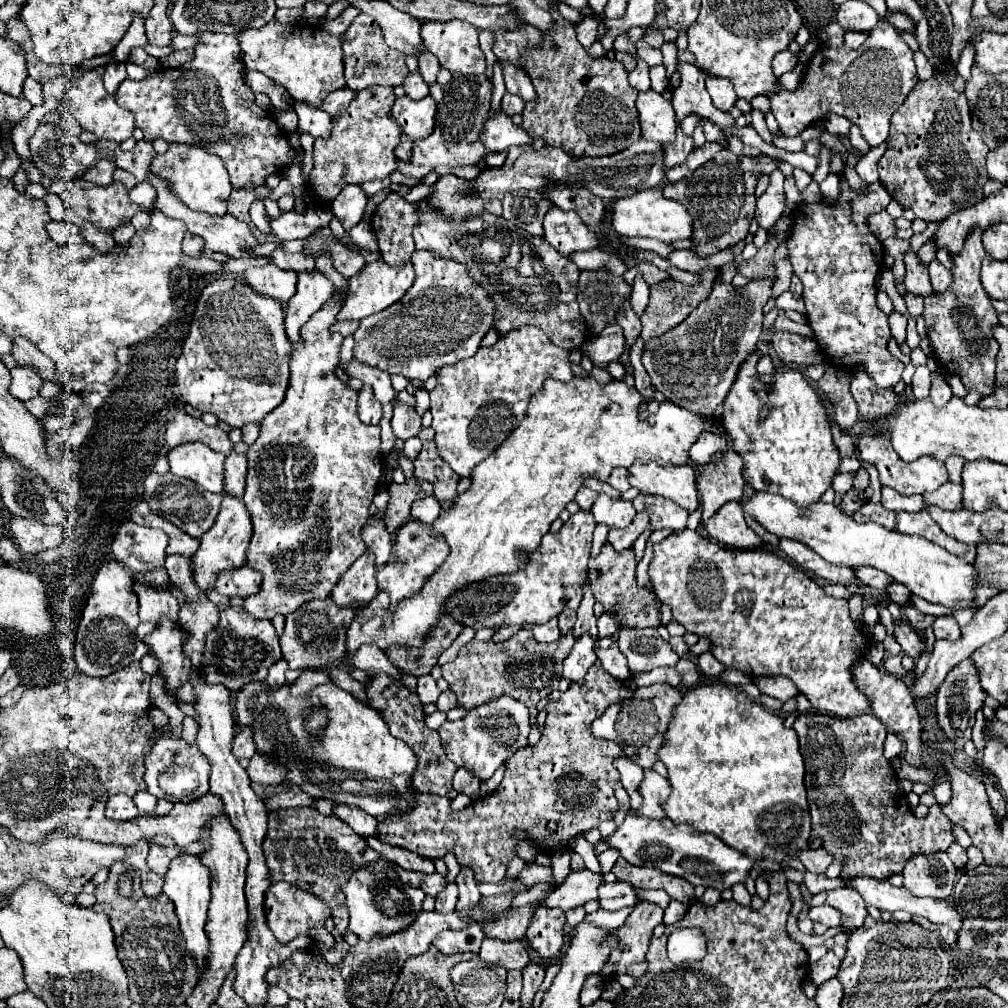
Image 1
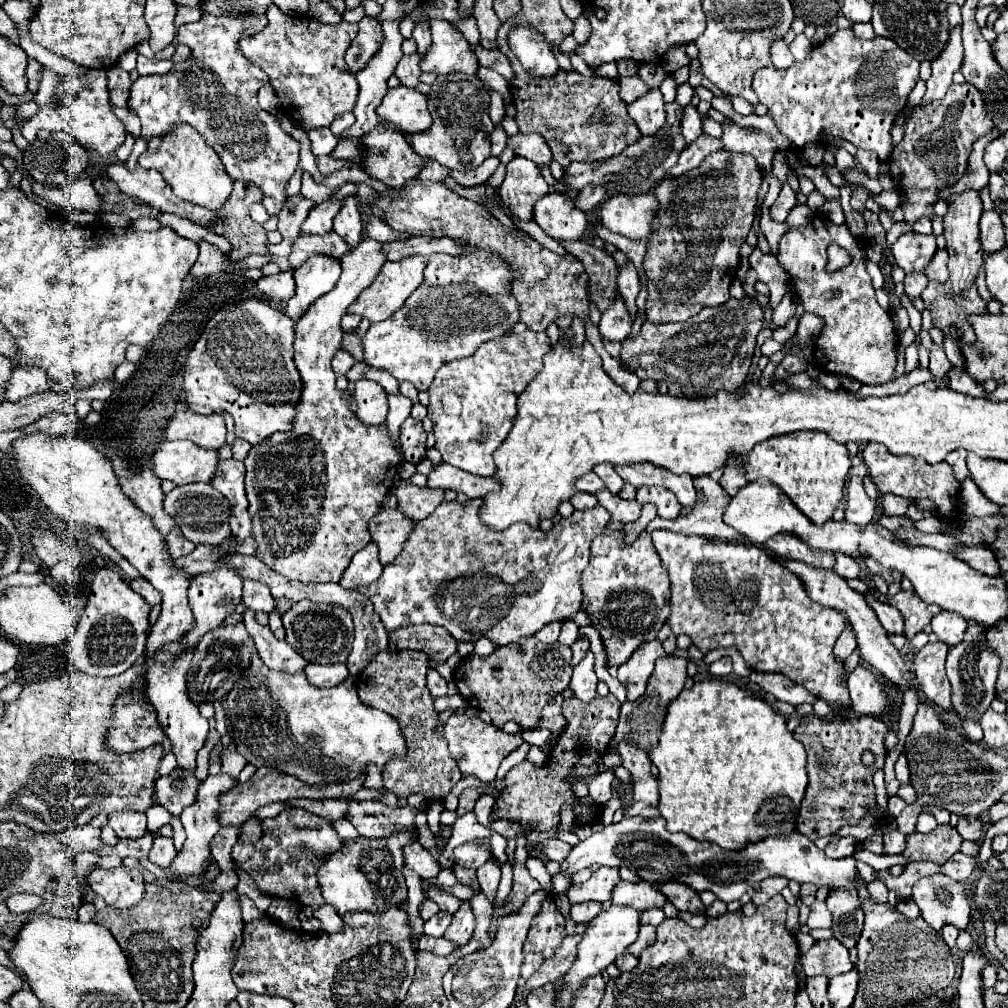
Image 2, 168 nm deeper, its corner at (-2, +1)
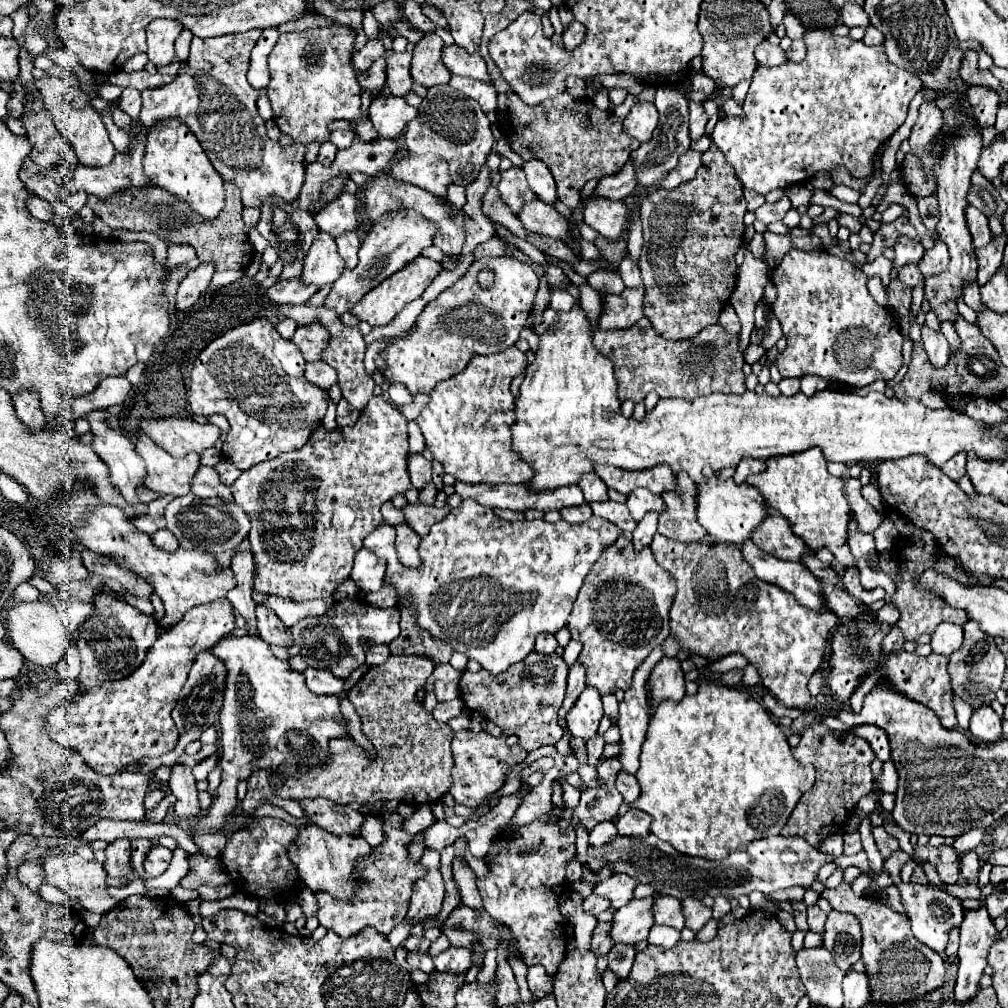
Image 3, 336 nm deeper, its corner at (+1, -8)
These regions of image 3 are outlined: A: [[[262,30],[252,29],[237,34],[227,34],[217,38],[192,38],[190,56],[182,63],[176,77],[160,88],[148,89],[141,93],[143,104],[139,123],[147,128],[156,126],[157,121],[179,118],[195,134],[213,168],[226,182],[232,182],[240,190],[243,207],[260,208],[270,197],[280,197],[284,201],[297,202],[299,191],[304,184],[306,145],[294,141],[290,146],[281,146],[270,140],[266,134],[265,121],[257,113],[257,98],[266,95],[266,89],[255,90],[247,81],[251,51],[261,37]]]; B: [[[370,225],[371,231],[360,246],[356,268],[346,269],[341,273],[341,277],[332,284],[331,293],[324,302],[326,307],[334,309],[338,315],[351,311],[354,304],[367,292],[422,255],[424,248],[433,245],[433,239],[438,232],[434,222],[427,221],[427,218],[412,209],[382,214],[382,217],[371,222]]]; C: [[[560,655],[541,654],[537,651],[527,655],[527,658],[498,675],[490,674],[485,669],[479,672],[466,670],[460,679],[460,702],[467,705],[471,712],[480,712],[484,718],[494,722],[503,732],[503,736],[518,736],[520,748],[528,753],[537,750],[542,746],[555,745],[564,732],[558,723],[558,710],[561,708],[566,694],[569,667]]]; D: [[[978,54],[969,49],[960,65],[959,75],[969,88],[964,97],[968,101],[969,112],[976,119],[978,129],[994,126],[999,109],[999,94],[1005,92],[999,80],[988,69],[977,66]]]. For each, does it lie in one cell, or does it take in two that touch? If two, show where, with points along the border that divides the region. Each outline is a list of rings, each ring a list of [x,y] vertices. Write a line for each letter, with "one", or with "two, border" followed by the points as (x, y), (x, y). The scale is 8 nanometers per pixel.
A: one
B: one
C: one
D: two, border (969, 87), (971, 85), (986, 85), (996, 91)

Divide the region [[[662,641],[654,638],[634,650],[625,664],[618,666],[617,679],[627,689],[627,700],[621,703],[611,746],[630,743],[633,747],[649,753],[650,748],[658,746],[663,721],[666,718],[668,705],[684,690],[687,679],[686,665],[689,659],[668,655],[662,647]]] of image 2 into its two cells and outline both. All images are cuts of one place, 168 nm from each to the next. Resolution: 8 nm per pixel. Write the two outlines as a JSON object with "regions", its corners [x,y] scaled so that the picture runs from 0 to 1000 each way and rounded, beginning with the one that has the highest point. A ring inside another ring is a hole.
{"regions":[[[[649,633],[635,640],[620,659],[613,661],[612,674],[621,680],[622,694],[632,695],[639,689],[646,668],[649,668],[651,655],[663,651],[657,638]]],[[[669,649],[651,655],[649,668],[646,668],[639,689],[634,691],[632,695],[621,694],[620,697],[616,697],[606,740],[612,740],[620,736],[642,747],[645,746],[645,742],[653,740],[653,734],[656,729],[658,715],[661,712],[663,699],[665,699],[680,683],[679,680],[682,674],[681,660],[683,660],[683,657],[684,654],[681,652],[671,652]]]]}

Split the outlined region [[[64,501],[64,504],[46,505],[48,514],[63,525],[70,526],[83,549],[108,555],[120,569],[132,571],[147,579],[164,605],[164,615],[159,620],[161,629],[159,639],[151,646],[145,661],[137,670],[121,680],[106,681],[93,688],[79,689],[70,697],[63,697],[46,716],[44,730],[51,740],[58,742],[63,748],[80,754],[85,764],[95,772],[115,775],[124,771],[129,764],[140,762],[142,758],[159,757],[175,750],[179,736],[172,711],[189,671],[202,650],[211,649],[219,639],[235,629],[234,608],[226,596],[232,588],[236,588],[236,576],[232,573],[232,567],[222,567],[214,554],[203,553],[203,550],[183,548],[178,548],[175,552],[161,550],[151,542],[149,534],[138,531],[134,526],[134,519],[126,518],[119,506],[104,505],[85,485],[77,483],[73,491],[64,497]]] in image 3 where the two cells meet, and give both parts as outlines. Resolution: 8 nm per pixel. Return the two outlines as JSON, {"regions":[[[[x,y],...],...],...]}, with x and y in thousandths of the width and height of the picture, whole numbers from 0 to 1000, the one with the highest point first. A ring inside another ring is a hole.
{"regions":[[[[76,479],[63,497],[63,500],[46,501],[48,510],[63,521],[69,522],[82,545],[107,551],[119,564],[131,566],[149,577],[163,600],[163,610],[158,615],[160,626],[174,621],[189,603],[222,593],[230,583],[234,583],[230,563],[220,563],[212,550],[196,545],[177,544],[174,548],[160,546],[150,538],[148,530],[137,527],[133,515],[125,514],[118,502],[103,501],[84,481]]],[[[225,592],[189,603],[174,621],[160,626],[158,634],[146,647],[144,656],[128,671],[120,675],[105,676],[92,683],[78,684],[73,689],[63,691],[62,695],[47,707],[44,724],[51,734],[79,748],[86,760],[101,769],[114,769],[123,765],[128,758],[139,756],[141,752],[158,751],[172,746],[178,730],[171,705],[179,685],[182,684],[197,648],[209,644],[217,634],[231,627],[234,621],[231,607],[232,603]]]]}

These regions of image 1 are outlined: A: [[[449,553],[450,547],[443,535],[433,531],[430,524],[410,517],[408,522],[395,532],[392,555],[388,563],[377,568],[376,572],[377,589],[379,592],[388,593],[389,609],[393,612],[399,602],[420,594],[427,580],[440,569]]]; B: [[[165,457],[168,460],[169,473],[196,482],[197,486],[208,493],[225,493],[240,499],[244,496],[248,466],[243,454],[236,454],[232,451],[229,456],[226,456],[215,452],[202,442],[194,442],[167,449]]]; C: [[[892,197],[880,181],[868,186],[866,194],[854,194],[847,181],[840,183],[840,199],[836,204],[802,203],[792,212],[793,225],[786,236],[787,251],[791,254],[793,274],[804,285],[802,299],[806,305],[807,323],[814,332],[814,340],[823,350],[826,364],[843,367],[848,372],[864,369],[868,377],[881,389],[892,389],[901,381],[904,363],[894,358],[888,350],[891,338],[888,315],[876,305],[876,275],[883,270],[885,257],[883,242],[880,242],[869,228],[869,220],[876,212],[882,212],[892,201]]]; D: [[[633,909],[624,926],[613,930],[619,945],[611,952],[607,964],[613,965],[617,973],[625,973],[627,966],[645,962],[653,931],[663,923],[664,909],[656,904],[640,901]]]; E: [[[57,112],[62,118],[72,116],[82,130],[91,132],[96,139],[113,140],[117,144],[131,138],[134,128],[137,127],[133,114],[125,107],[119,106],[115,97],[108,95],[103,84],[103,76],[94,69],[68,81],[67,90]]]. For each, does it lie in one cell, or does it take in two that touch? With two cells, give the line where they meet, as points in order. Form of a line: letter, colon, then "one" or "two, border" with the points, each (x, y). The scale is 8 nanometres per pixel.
A: one
B: two, border (227, 456), (223, 462), (223, 492)
C: one
D: one
E: one

